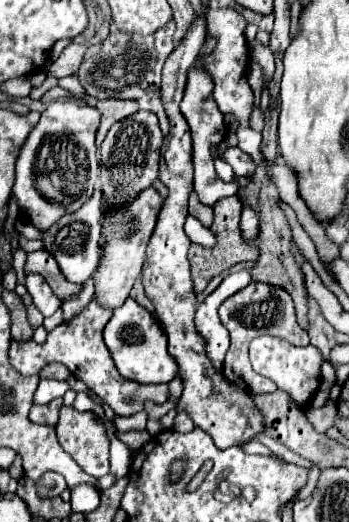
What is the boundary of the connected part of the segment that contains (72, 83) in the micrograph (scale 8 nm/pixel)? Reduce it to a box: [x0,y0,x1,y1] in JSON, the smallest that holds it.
[58,75,88,103]

